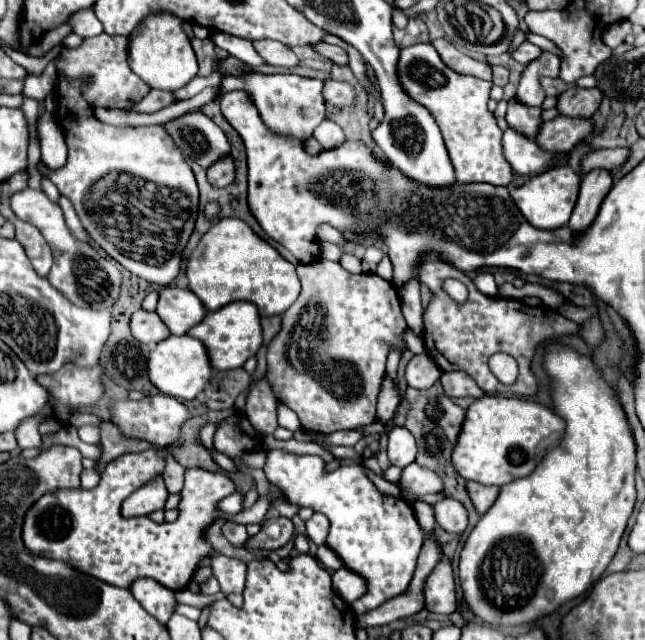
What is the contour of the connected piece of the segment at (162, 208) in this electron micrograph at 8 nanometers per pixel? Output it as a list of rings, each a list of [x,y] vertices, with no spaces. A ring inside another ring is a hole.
[[[65,75],[57,77],[59,77],[55,89],[57,121],[65,133],[69,157],[61,169],[49,169],[43,161],[39,161],[37,171],[43,177],[47,177],[63,197],[71,201],[91,241],[97,243],[109,257],[113,257],[127,271],[149,283],[169,285],[179,273],[181,251],[187,245],[199,209],[197,201],[199,191],[191,167],[181,157],[163,125],[151,125],[151,127],[105,125],[93,115],[93,109],[83,97],[81,87],[85,83],[81,83],[81,79],[69,79]]]

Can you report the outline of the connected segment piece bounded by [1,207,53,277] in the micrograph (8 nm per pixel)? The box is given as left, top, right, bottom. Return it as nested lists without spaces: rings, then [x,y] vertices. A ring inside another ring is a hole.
[[[1,207],[1,213],[7,221],[11,221],[15,225],[15,229],[17,229],[15,239],[23,245],[37,275],[47,277],[51,271],[51,265],[53,265],[53,255],[51,255],[51,249],[49,249],[45,237],[41,235],[41,231],[29,223],[25,223],[25,221],[13,219],[13,213],[9,211],[9,207]]]

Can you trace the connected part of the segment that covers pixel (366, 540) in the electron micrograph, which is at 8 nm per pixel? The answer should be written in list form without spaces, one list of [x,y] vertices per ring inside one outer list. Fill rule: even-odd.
[[[273,449],[267,453],[263,471],[267,479],[285,493],[289,503],[311,507],[329,519],[331,527],[325,545],[343,559],[345,567],[367,579],[367,593],[351,605],[355,613],[371,611],[407,589],[425,539],[409,503],[401,497],[381,495],[357,461],[327,471],[325,461],[319,455],[293,455]]]

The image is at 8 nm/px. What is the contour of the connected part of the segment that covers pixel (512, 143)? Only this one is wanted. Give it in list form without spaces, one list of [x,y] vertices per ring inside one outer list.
[[[509,127],[503,131],[503,155],[515,173],[539,175],[549,169],[553,157],[561,154],[541,151],[535,141]]]

